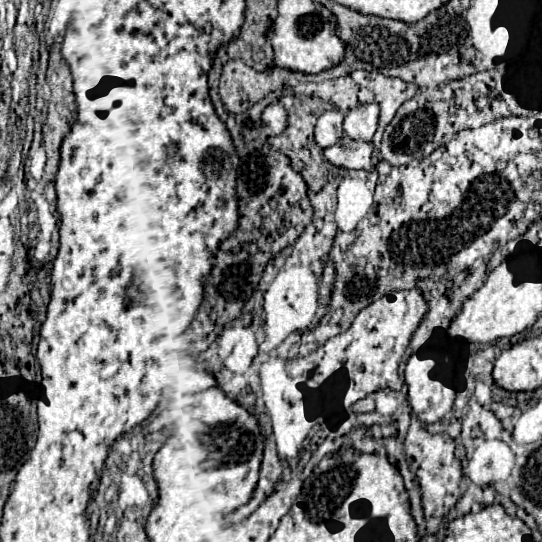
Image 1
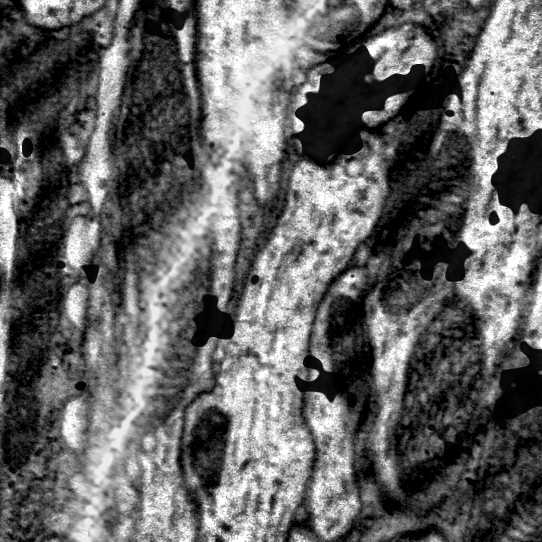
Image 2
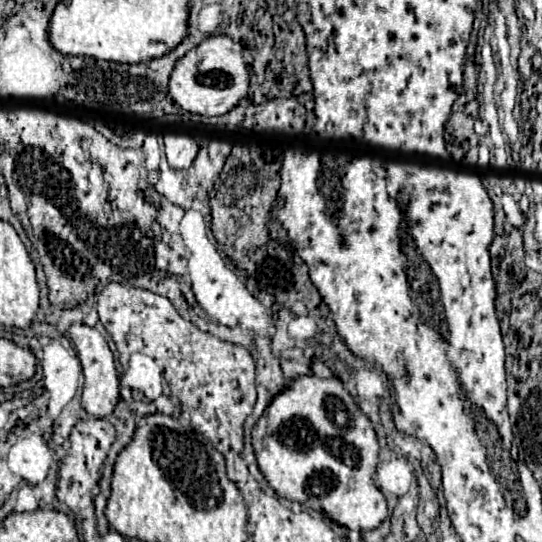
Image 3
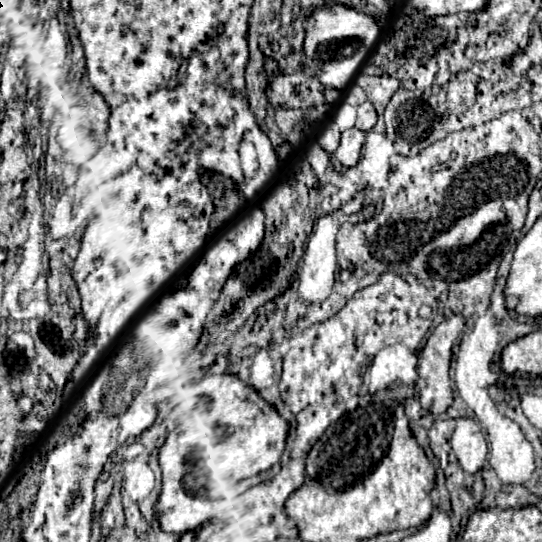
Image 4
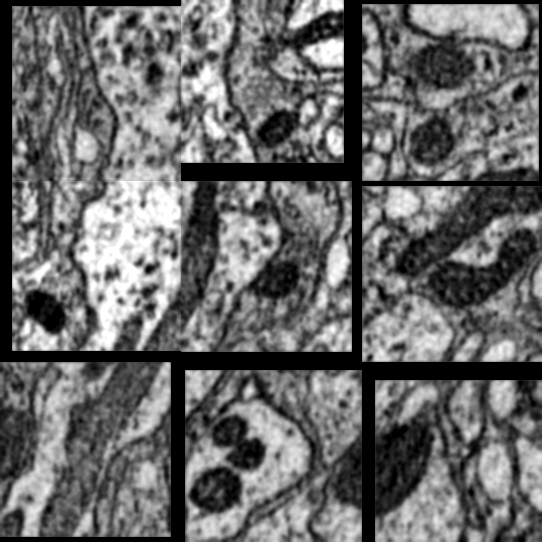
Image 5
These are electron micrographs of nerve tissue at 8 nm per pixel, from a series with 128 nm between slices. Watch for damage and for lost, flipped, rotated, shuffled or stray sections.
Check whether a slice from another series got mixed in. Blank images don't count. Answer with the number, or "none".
2

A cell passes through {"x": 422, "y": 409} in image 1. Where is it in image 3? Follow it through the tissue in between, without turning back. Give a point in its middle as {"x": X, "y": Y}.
{"x": 101, "y": 387}

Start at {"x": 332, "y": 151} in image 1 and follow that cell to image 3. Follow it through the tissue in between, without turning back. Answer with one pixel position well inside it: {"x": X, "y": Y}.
{"x": 179, "y": 150}

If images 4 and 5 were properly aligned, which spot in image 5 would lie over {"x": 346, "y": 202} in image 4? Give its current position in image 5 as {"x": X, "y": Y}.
{"x": 367, "y": 229}

